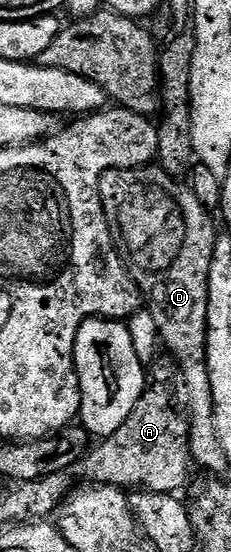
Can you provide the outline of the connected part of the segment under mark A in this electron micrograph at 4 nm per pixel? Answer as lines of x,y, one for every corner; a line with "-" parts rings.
147,384
120,431
99,440
76,469
82,472
83,482
113,485
123,491
177,494
184,488
192,470
190,423
176,408
171,386

